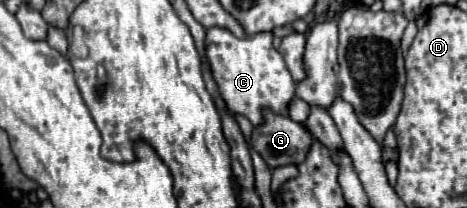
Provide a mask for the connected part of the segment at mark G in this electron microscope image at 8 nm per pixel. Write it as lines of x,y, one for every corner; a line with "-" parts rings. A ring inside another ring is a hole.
265,109
263,117
265,123
253,131
251,143
269,169
303,163
313,143
311,133
287,115
275,115

